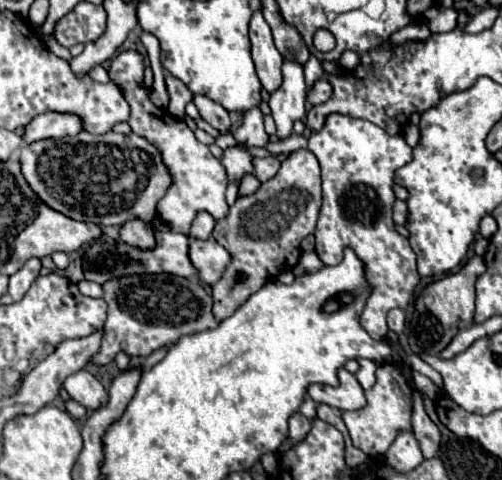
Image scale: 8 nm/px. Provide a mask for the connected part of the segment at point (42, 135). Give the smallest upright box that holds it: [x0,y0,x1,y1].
[25,113,83,143]

